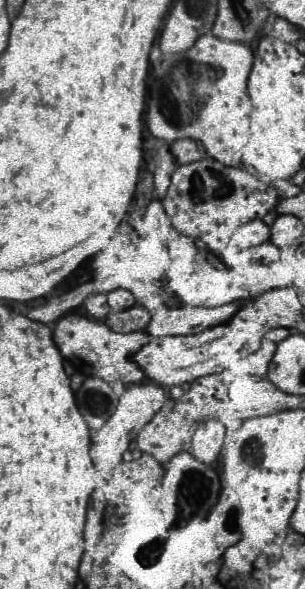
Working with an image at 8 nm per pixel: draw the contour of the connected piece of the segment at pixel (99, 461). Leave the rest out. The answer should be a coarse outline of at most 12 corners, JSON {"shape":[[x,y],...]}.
{"shape":[[129,384],[91,438],[95,466],[117,466],[163,408],[163,386]]}

